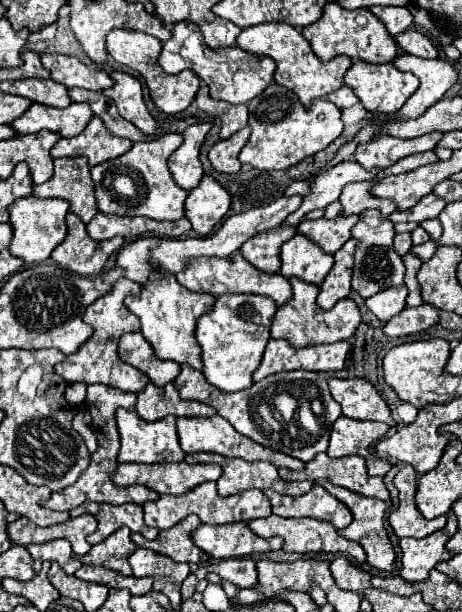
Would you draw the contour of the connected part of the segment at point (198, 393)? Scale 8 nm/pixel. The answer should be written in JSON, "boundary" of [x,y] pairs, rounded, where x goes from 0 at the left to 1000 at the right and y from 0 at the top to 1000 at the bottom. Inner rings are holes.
{"boundary":[[[394,598],[390,611],[377,621],[377,631],[398,654],[429,654],[429,657],[442,657],[442,660],[468,667],[472,676],[485,680],[519,709],[545,716],[550,722],[558,722],[576,732],[593,732],[602,739],[615,739],[623,745],[636,745],[645,752],[671,755],[684,742],[710,735],[719,690],[727,690],[740,680],[732,657],[719,650],[714,637],[710,637],[710,621],[723,614],[749,618],[753,605],[736,605],[736,608],[662,608],[662,605],[606,608],[606,611],[589,611],[571,621],[554,624],[545,634],[489,644],[489,641],[463,634],[459,627],[450,627],[450,621],[442,618],[442,611],[433,605],[424,605],[416,598]],[[662,644],[680,644],[701,660],[701,680],[697,680],[701,693],[693,693],[697,699],[684,706],[684,712],[675,706],[667,706],[662,699],[654,699],[649,680],[645,680],[649,654]]]}

